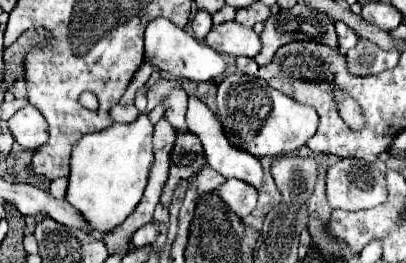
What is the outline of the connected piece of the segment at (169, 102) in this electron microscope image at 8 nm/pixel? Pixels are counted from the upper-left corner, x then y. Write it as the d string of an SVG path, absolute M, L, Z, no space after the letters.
M176 88L168 98L166 98L166 118L170 124L174 124L176 132L188 132L186 126L186 104L188 104L188 94L182 88Z

